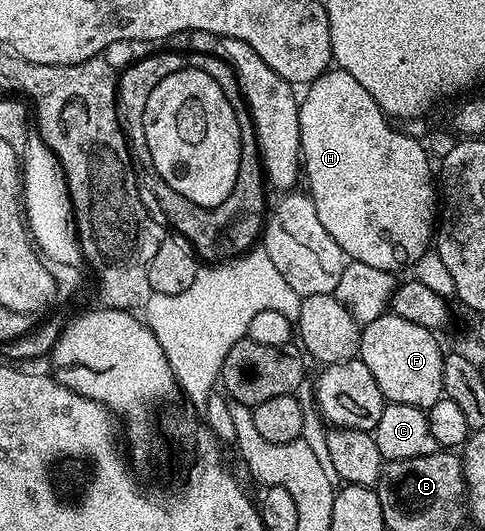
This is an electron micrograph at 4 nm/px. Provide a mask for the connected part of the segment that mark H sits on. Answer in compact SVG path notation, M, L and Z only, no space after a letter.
M333 66L329 71L324 72L319 78L315 78L304 89L303 95L299 100L297 113L299 114L299 138L301 139L301 159L303 161L304 179L309 179L309 188L307 194L315 202L315 214L319 214L319 222L339 242L339 246L345 251L346 257L350 261L357 261L364 265L375 266L378 270L401 274L404 268L412 269L423 258L425 252L430 251L431 245L435 240L435 225L439 220L439 188L435 183L435 168L429 165L429 156L425 153L425 144L420 140L409 137L401 132L400 127L392 128L390 117L386 116L385 111L347 74L347 70Z

